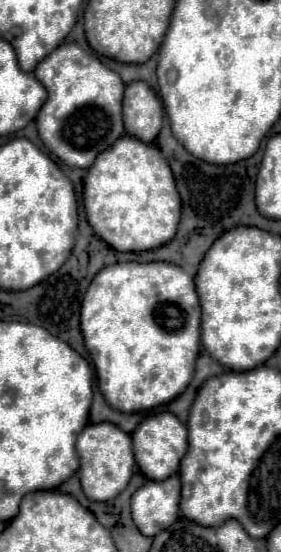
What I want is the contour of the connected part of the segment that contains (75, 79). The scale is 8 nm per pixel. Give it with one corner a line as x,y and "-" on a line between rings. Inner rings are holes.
75,42
61,44
53,50
53,54
37,64
33,74
47,90
47,100
37,114
39,138
49,152
67,166
89,168
99,152
107,150
125,134
121,120
121,100
125,90
123,80
117,72
109,70
95,56
89,56

